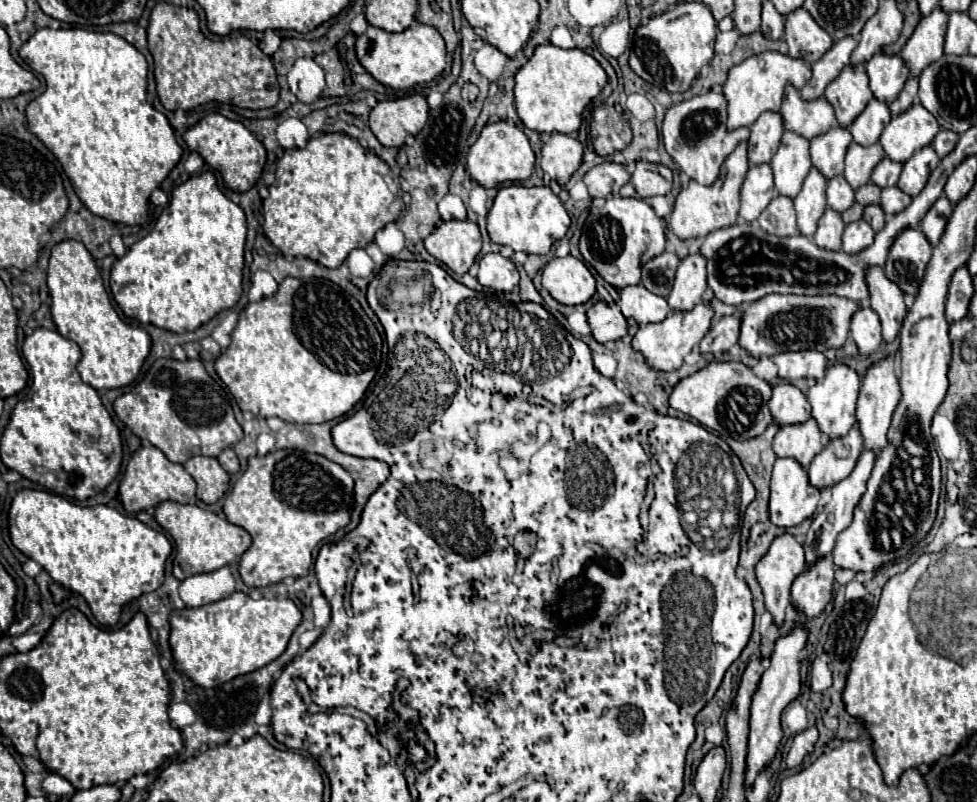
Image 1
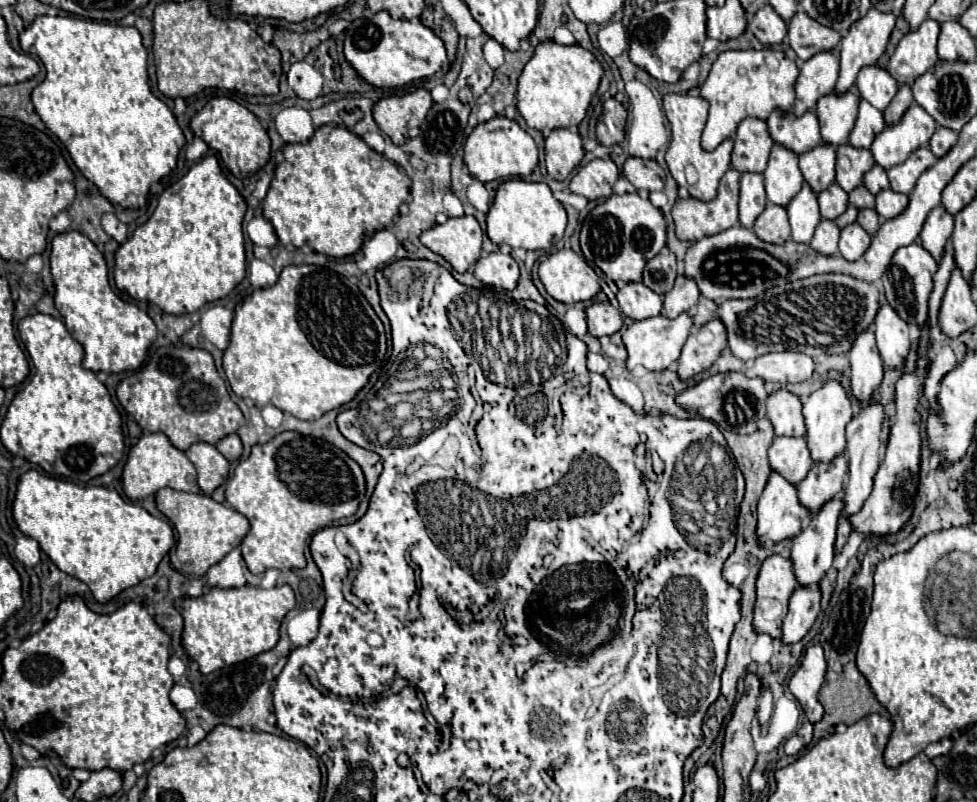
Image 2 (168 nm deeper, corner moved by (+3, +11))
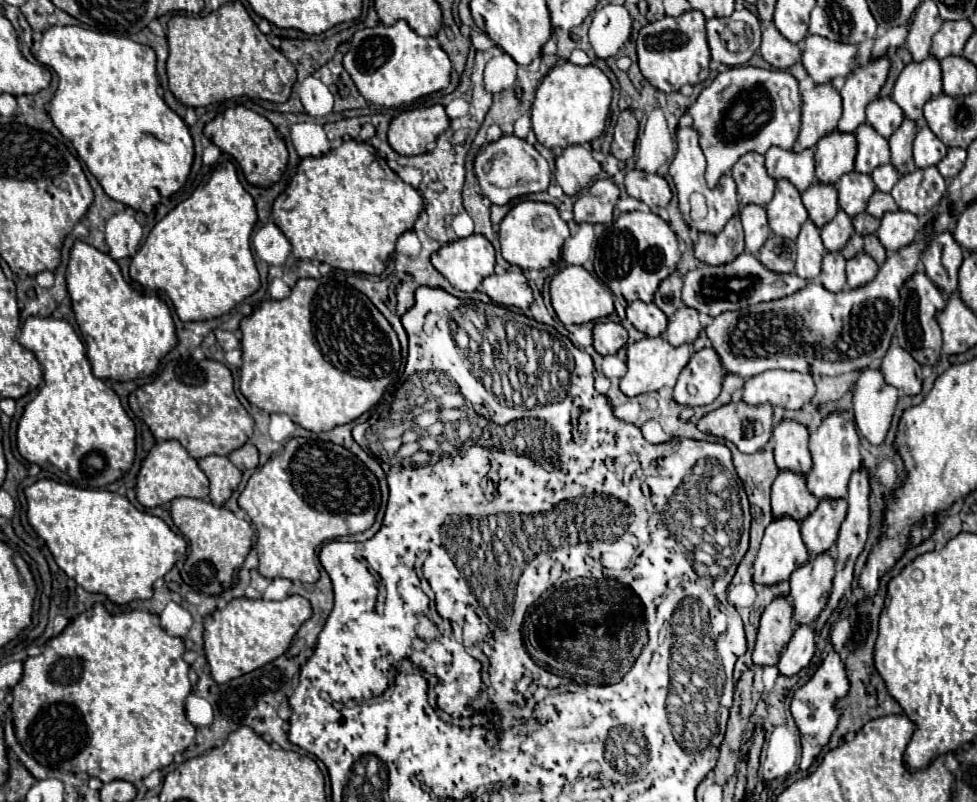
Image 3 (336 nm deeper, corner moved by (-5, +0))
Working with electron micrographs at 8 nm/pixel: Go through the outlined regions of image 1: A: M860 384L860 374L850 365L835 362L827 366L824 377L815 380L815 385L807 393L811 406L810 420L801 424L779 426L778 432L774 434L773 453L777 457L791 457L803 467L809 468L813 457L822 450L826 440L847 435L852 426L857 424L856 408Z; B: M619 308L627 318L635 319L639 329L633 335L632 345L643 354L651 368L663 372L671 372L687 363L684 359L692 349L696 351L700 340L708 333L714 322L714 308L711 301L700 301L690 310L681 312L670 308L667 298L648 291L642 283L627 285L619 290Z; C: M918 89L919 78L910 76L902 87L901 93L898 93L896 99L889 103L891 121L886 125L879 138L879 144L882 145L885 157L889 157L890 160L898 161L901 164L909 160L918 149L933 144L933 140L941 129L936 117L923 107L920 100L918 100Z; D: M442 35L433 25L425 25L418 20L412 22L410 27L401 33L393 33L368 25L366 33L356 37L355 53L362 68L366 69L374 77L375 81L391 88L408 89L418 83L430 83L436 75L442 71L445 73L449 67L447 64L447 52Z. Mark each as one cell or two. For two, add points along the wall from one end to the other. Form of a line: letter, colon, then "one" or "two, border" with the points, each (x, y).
A: two, border (811, 415), (817, 423), (818, 430), (826, 439)
B: two, border (672, 309), (658, 322), (648, 322), (639, 325)
C: two, border (916, 97), (907, 108), (891, 116)
D: one

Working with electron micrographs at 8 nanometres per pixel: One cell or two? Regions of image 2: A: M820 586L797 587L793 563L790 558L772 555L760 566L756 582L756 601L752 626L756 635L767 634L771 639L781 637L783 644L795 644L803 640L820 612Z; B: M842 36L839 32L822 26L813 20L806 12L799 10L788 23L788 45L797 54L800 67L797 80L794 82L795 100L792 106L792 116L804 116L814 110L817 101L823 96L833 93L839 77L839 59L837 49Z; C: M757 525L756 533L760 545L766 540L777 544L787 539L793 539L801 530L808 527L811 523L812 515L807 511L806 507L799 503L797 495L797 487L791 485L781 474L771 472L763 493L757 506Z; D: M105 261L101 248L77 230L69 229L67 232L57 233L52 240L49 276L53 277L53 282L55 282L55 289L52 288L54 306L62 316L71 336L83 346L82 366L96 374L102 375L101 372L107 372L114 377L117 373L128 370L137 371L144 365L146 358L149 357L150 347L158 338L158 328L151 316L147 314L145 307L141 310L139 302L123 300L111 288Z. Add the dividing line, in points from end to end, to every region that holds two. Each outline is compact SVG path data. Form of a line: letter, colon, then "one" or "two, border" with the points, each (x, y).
A: two, border (796, 586), (787, 603), (787, 613), (780, 626), (780, 636)
B: two, border (836, 51), (820, 51), (800, 63)
C: one
D: one

